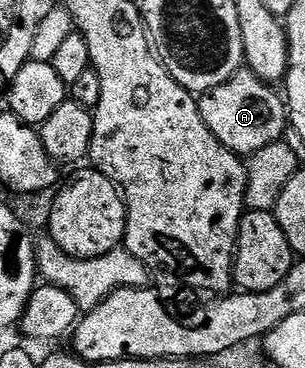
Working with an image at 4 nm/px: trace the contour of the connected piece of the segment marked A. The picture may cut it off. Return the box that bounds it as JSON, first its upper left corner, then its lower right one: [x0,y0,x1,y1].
[197,68,288,155]

